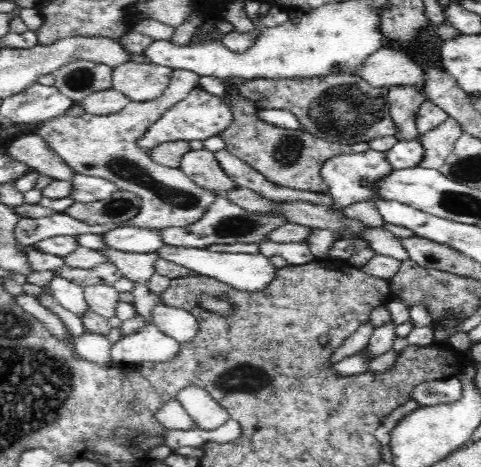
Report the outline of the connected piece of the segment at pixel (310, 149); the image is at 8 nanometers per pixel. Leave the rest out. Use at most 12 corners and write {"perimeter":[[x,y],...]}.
{"perimeter":[[226,84],[228,151],[276,185],[329,193],[324,161],[353,146],[266,123]]}

